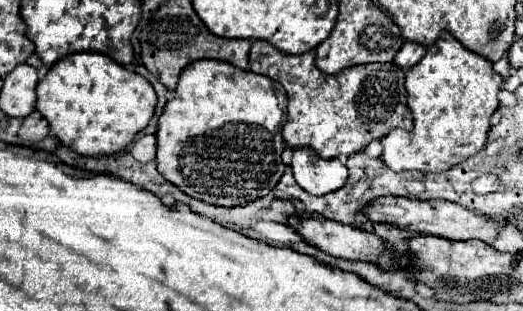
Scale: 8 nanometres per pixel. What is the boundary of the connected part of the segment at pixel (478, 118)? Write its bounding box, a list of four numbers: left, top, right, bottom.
[381,32,503,172]

